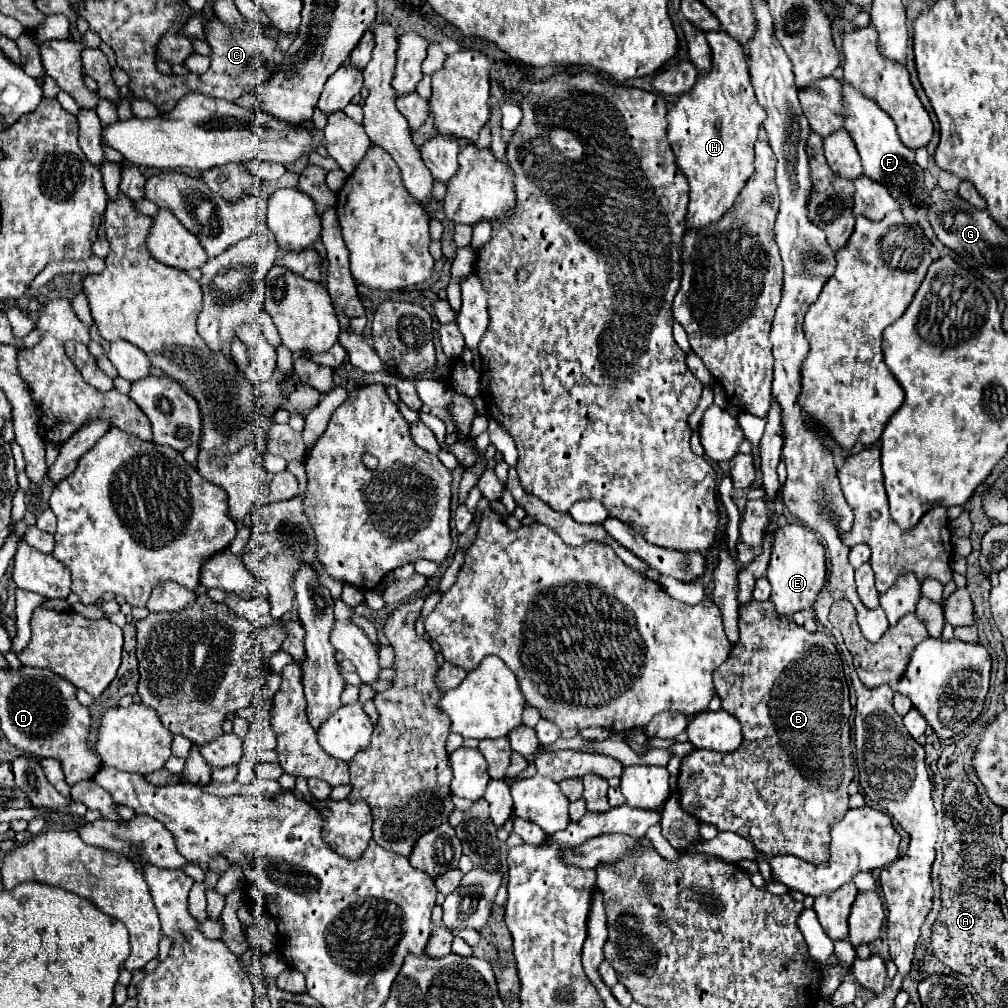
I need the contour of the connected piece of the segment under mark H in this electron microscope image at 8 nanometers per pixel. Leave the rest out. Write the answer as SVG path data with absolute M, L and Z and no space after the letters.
M727 32L707 34L713 52L713 70L701 74L691 92L667 114L667 138L677 160L677 168L689 182L689 208L685 216L687 230L705 228L733 208L741 188L753 174L753 144L765 112L757 102L749 80L749 68L743 48Z

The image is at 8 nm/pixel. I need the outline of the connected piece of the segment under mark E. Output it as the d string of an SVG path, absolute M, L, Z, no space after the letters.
M785 524L773 536L771 560L767 568L767 580L771 582L771 600L775 610L785 616L813 608L819 592L827 582L827 562L825 548L817 534L801 524Z

